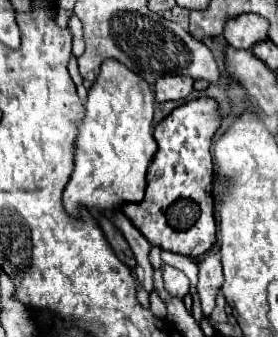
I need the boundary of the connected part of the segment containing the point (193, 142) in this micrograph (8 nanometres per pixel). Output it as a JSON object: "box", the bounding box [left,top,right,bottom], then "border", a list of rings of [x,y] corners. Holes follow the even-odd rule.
{"box":[123,97,221,257],"border":[[[199,97],[187,101],[185,105],[173,109],[161,123],[155,125],[153,137],[159,145],[159,151],[153,159],[153,165],[147,175],[147,193],[141,203],[123,205],[123,213],[133,221],[133,225],[145,235],[151,245],[157,245],[167,251],[175,251],[181,255],[199,257],[207,253],[217,237],[215,237],[215,215],[211,205],[211,195],[207,189],[213,191],[215,166],[210,147],[213,135],[221,125],[219,105],[211,97]],[[179,195],[191,195],[191,199],[199,199],[203,207],[203,215],[199,215],[199,223],[195,227],[187,227],[187,231],[175,231],[171,223],[167,223],[167,207],[179,199]]]}

